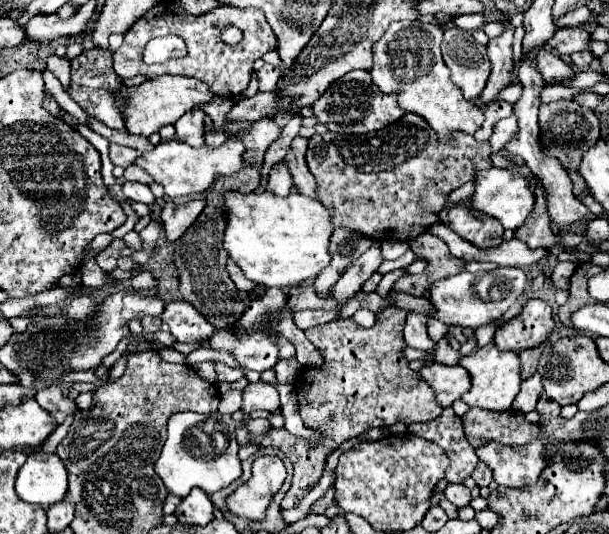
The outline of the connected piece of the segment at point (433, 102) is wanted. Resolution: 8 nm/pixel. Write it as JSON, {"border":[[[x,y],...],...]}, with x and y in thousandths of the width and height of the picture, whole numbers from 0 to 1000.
{"border":[[[693,39],[644,43],[624,81],[614,84],[614,125],[608,137],[614,140],[614,155],[621,155],[624,170],[654,178],[660,208],[696,219],[716,245],[719,268],[739,272],[745,264],[745,249],[752,245],[778,253],[791,238],[795,215],[778,189],[762,185],[759,170],[736,152],[739,133],[722,99],[726,62],[726,51]]]}

